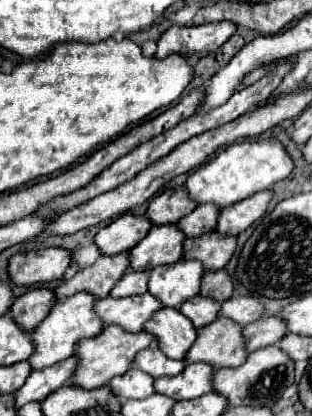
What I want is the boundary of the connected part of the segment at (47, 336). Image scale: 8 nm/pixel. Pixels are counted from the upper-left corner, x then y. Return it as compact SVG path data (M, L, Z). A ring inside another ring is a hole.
M84 291L78 295L72 295L70 299L56 303L50 313L46 315L46 319L30 333L30 339L34 343L34 353L30 355L28 363L32 367L32 371L42 371L46 367L52 367L58 361L68 359L70 355L74 355L74 347L78 343L78 339L86 339L90 335L98 335L98 331L102 331L102 321L94 315L94 311L90 311L90 307L94 305L94 297L86 295Z

